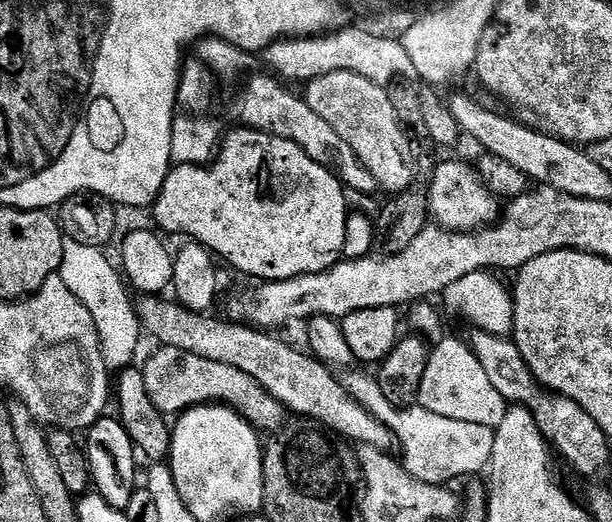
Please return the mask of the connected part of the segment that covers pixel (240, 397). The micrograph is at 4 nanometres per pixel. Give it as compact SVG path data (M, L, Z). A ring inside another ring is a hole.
M158 346L157 352L143 363L147 393L155 405L155 409L165 417L177 417L191 407L220 405L229 407L246 421L257 428L258 432L276 433L287 422L287 410L283 404L259 381L233 365L223 365L219 361L207 361L207 357L199 357L187 349Z

